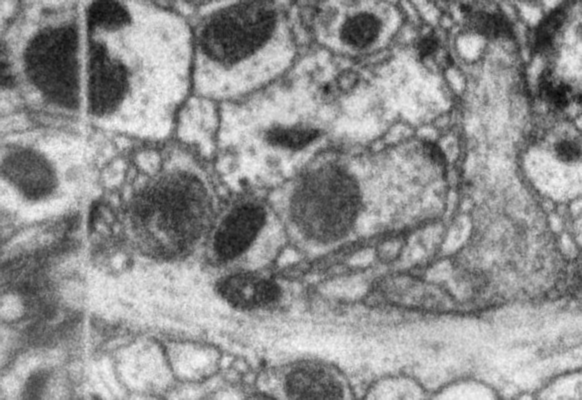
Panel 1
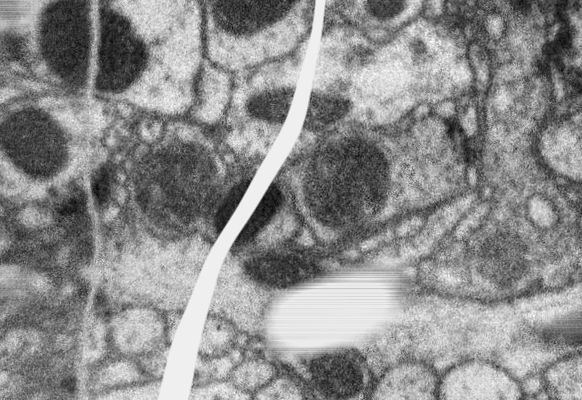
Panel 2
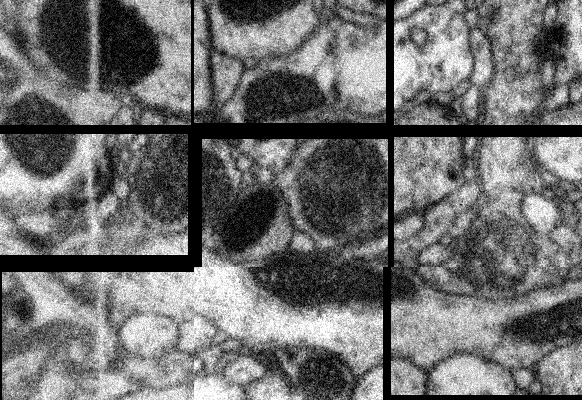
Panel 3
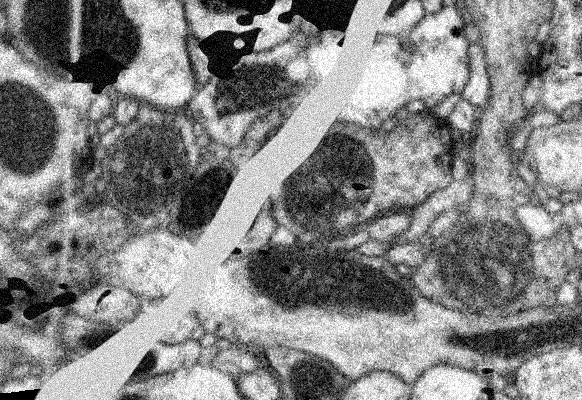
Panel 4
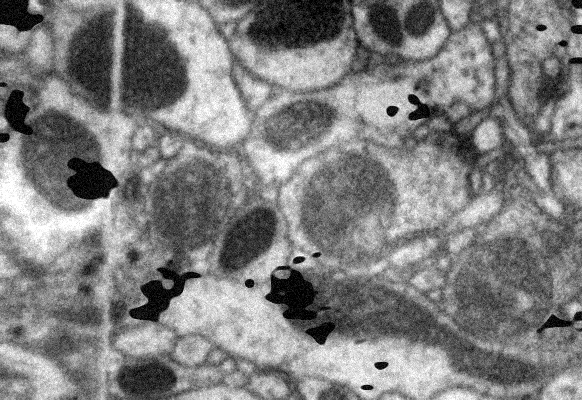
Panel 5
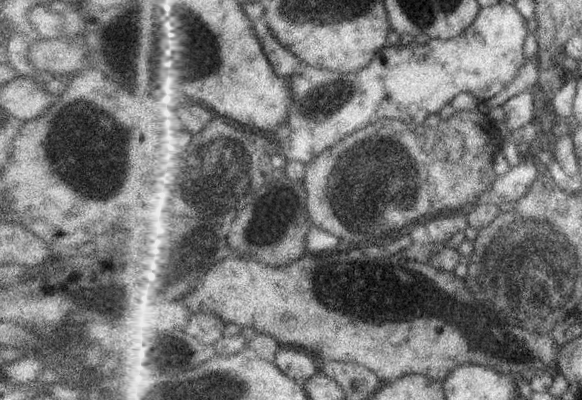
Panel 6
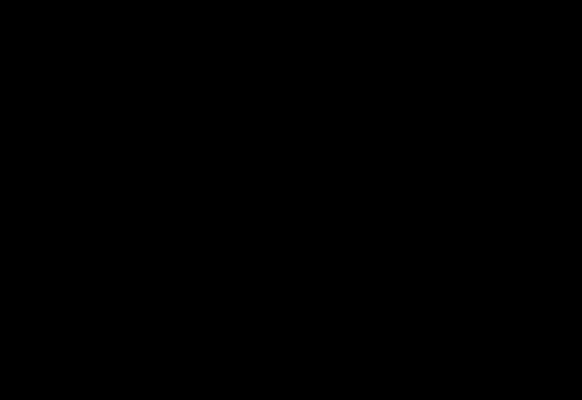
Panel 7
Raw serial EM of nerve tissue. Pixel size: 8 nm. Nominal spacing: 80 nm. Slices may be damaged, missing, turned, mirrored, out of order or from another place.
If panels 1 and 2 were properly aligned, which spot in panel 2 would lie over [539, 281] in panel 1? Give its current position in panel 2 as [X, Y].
[560, 263]

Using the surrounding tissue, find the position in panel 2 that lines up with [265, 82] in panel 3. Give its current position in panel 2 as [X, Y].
[261, 91]

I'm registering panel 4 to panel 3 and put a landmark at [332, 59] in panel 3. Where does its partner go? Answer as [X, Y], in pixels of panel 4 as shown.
[307, 55]

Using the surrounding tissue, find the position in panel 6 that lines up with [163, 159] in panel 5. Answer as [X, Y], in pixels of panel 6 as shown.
[186, 133]

